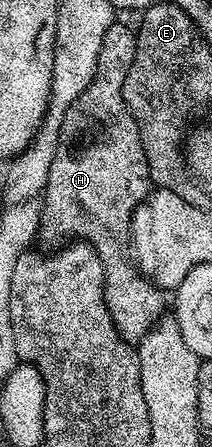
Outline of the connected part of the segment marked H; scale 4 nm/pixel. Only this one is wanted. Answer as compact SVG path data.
M119 20L109 28L109 32L105 32L101 52L97 56L97 72L89 88L85 88L85 92L81 92L81 96L77 96L77 100L73 100L73 104L65 112L55 159L49 167L49 180L41 195L42 237L59 238L62 234L68 234L68 239L82 240L95 249L103 265L103 287L109 316L119 335L132 344L142 342L143 337L164 317L166 310L163 309L166 306L168 309L169 306L168 295L140 272L125 245L131 233L133 212L153 189L149 164L145 160L145 148L141 148L139 129L123 99L125 76L129 76L129 64L133 64L135 55L135 36L136 31L132 27L130 30L129 27L122 26L122 21Z

